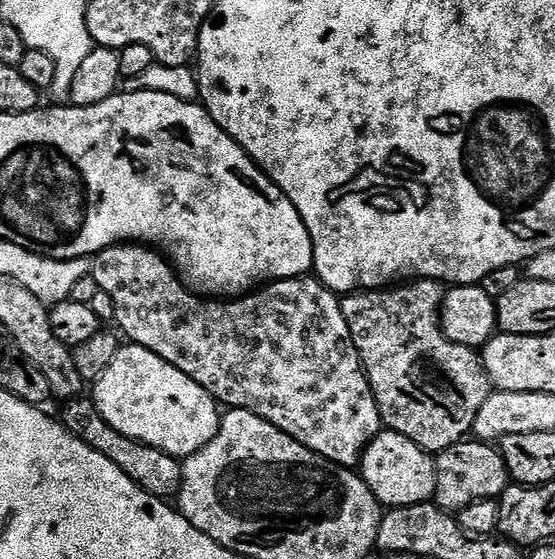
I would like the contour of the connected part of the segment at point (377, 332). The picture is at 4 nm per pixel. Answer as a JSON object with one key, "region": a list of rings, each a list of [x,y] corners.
{"region":[[[417,278],[384,290],[362,290],[340,297],[343,318],[347,318],[347,330],[351,330],[355,350],[359,350],[361,364],[379,406],[382,425],[388,431],[411,438],[411,442],[430,454],[447,450],[472,433],[475,414],[479,414],[479,406],[487,402],[491,391],[480,351],[451,342],[441,329],[439,317],[445,294],[442,281]]]}

